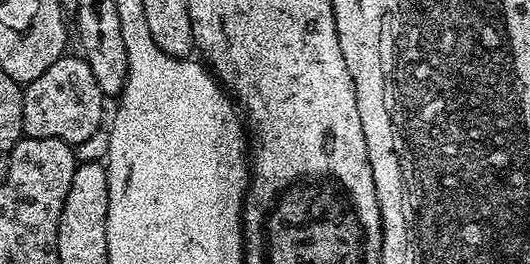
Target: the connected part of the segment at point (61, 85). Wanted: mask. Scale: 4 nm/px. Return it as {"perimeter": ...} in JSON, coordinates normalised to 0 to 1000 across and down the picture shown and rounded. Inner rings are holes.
{"perimeter":[[[125,201],[96,261],[66,307],[45,318],[43,489],[57,527],[115,527],[121,542],[160,542],[191,481],[198,436],[200,364],[191,356],[187,307],[172,277],[172,246],[157,216]]]}

